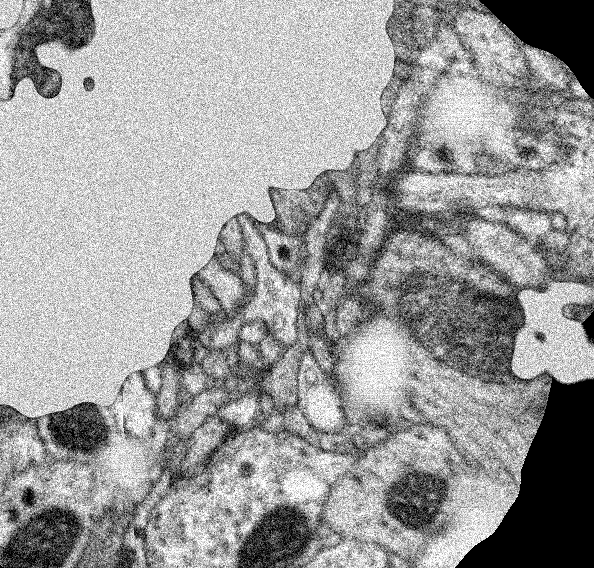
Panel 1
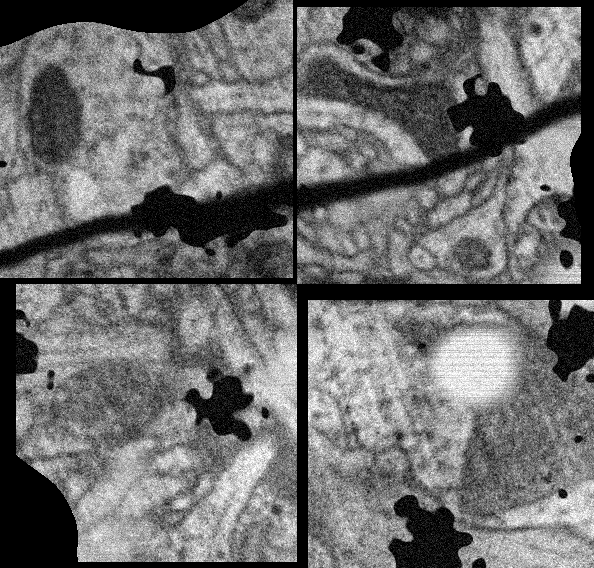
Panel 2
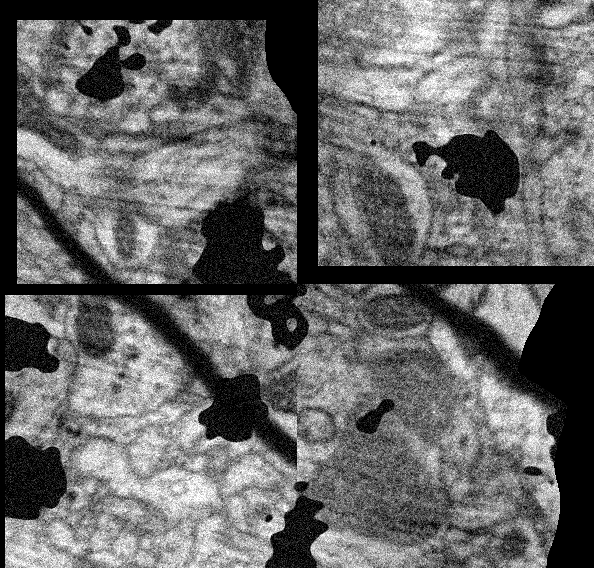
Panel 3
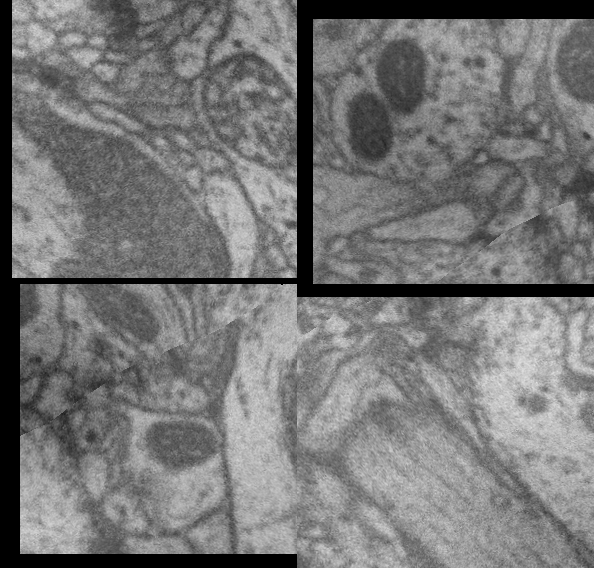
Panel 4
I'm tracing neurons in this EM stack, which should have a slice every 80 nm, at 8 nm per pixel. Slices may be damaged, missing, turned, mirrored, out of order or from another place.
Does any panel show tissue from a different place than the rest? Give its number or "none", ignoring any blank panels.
none

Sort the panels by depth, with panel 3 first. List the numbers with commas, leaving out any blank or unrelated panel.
3, 1, 2, 4

